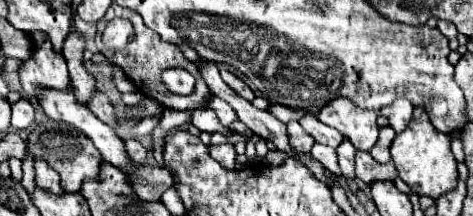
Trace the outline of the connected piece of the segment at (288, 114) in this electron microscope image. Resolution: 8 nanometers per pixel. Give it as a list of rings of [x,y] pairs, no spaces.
[[[271,103],[267,111],[273,113],[281,123],[289,123],[289,121],[293,121],[293,119],[295,119],[295,121],[301,119],[301,111],[291,109],[291,107],[281,107],[281,103]]]

